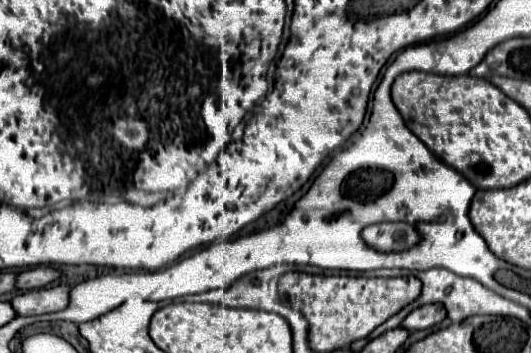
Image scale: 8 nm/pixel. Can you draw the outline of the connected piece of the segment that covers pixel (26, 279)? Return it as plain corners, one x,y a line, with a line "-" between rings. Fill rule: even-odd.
39,265
39,267
31,267
19,273
17,277
17,289
21,291
29,291
29,289
39,289
45,287
53,281
57,281
63,273
59,269
47,267
47,265

